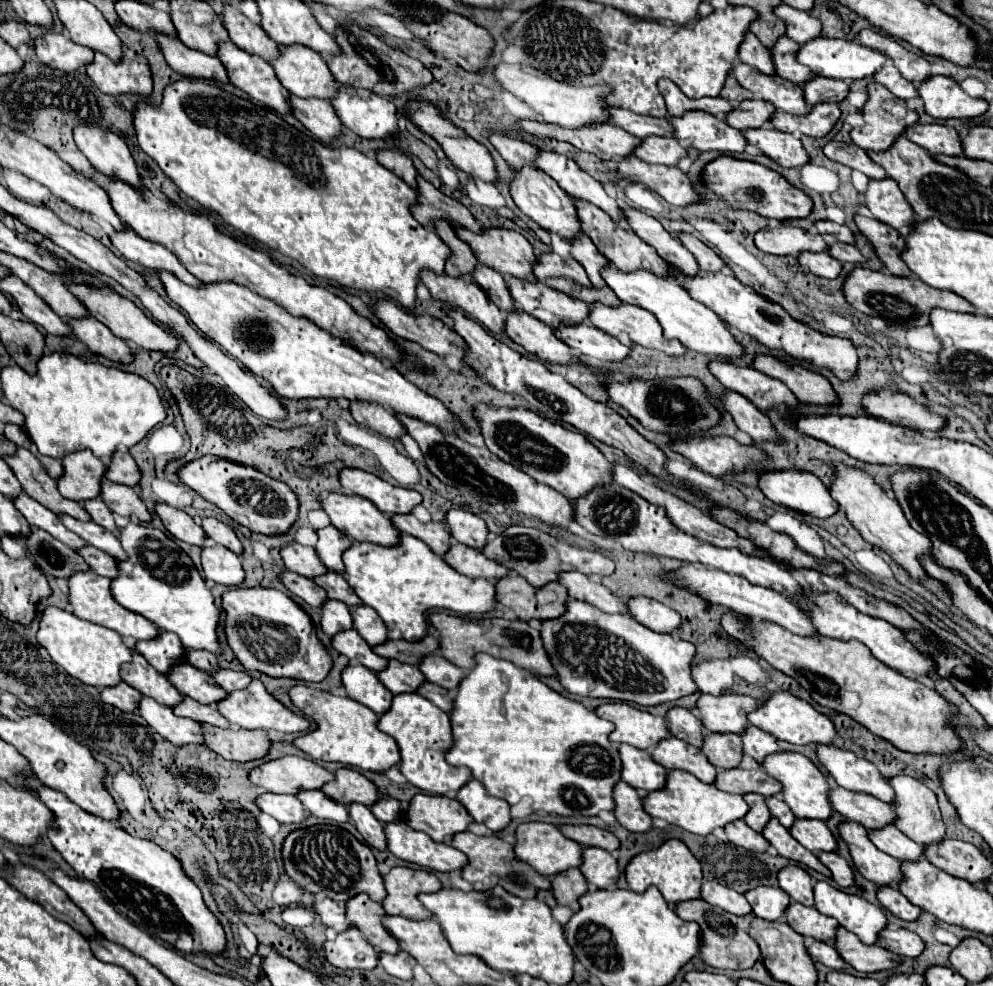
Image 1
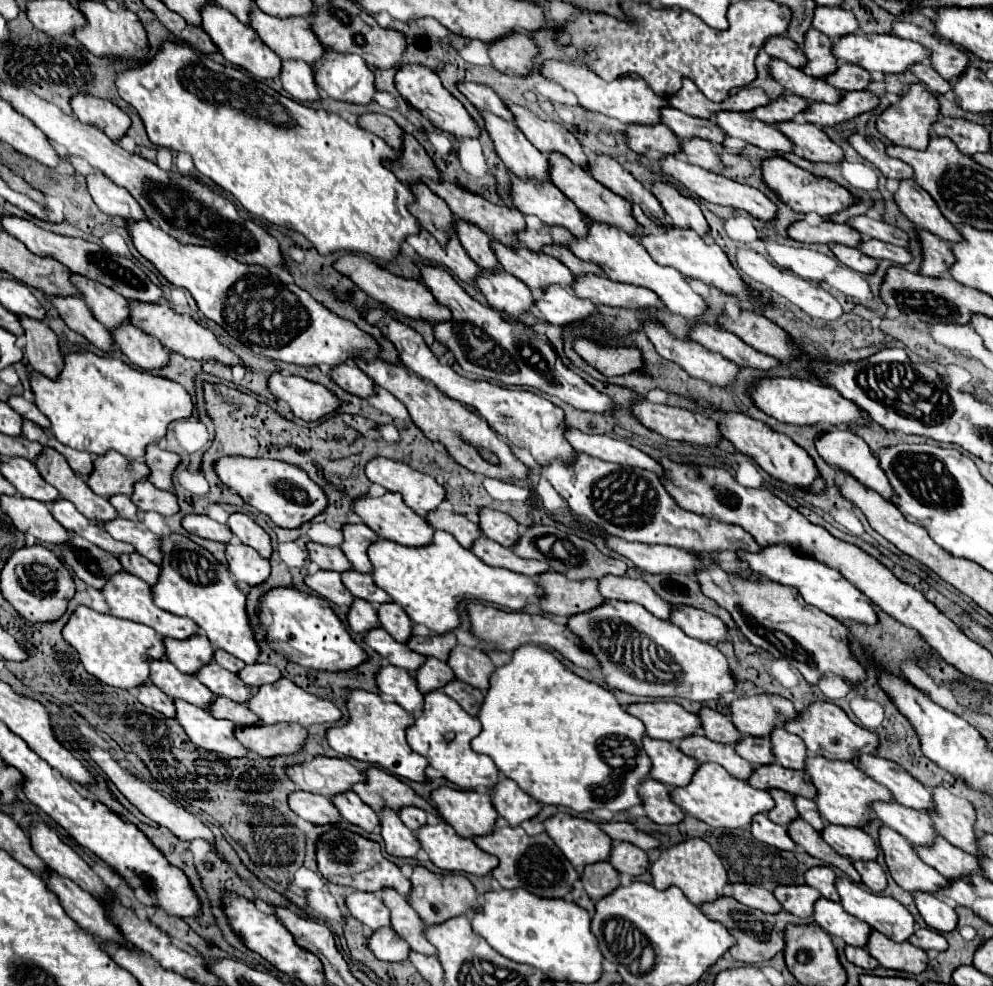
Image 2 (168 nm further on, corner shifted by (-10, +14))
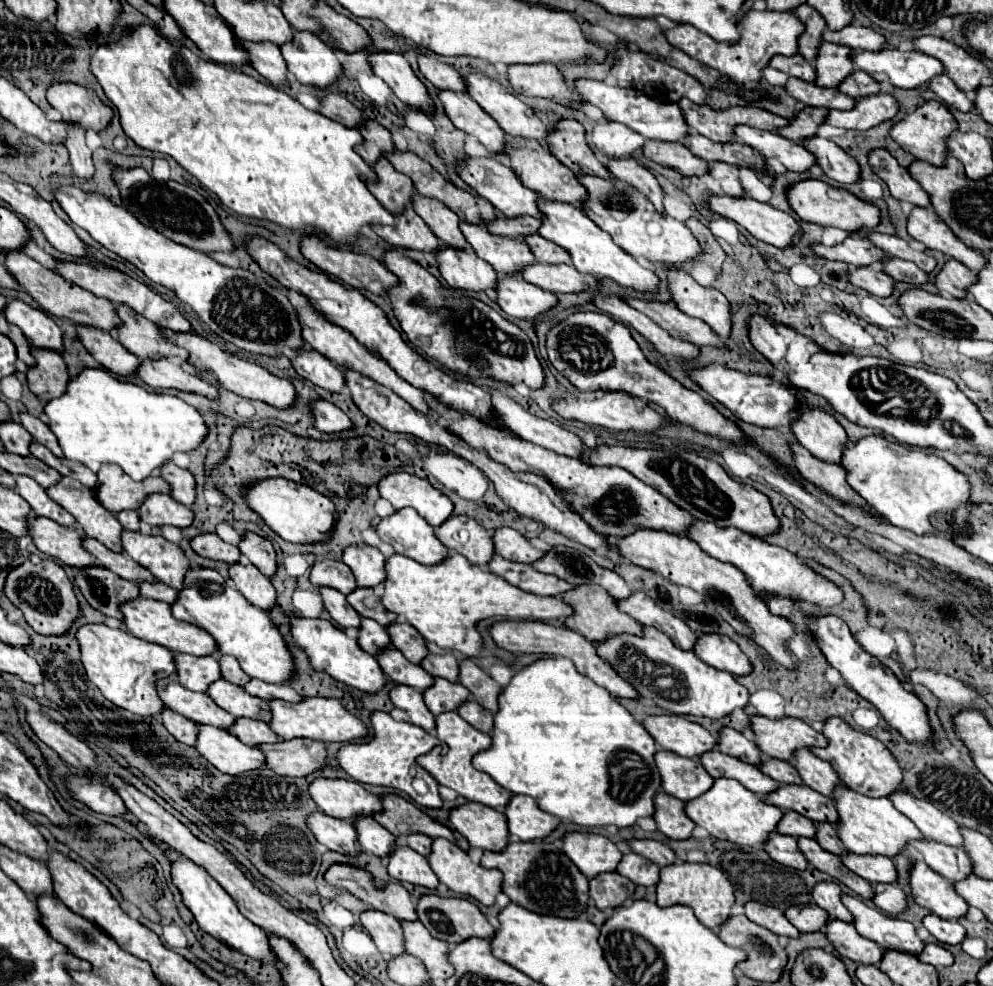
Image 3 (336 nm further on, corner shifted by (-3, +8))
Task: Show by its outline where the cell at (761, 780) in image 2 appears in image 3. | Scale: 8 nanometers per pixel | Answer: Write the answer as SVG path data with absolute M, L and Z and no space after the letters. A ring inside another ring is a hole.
M786 784L776 792L764 796L764 802L774 804L782 810L794 810L812 822L834 824L834 820L838 820L838 810L834 808L834 800L820 796L808 786Z

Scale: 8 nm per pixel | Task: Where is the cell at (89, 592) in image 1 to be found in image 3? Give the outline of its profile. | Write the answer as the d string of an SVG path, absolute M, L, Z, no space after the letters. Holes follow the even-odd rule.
M140 596L136 600L122 604L120 610L124 614L124 624L136 638L160 644L172 652L184 652L192 656L212 656L218 652L218 648L214 648L214 638L208 632L202 632L202 628L194 628L194 624L182 624L182 620L174 620L174 616L170 616L170 606L166 602Z

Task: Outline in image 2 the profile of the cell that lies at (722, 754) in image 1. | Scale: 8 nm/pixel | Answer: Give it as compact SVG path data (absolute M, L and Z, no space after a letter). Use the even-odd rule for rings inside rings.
M741 736L741 742L737 742L737 746L733 746L737 750L737 754L741 758L745 758L751 764L771 764L773 762L773 754L771 754L771 746L769 746L769 738L749 738L749 736Z

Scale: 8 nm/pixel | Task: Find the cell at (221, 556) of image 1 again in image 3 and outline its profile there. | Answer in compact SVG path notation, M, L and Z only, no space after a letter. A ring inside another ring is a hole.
M232 564L230 580L242 592L242 596L260 610L270 610L276 606L276 590L270 578L266 578L252 564Z

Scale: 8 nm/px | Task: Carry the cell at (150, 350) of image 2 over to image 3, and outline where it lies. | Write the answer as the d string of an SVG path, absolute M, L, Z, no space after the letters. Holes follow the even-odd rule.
M162 358L158 362L144 360L142 368L138 368L138 376L142 378L144 384L164 390L164 388L176 388L180 392L190 392L198 396L206 396L208 400L218 400L218 388L204 382L196 370L176 366L170 360Z

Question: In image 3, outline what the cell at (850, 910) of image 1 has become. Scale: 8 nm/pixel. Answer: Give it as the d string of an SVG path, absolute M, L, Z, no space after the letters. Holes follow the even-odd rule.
M842 896L844 906L854 914L854 926L860 936L880 944L884 950L898 950L918 956L924 948L924 942L918 938L914 924L886 916L878 908L870 908L860 898Z

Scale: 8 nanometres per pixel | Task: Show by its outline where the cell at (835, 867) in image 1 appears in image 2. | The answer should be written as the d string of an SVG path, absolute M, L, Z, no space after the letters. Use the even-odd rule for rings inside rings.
M853 862L855 870L861 876L861 882L875 894L879 894L885 884L887 884L887 876L883 872L883 868L877 862Z

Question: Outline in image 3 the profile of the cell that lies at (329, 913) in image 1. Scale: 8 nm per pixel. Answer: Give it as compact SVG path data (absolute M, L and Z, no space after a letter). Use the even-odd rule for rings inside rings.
M368 908L366 912L362 912L360 920L384 956L394 958L394 956L406 954L402 928L394 916Z

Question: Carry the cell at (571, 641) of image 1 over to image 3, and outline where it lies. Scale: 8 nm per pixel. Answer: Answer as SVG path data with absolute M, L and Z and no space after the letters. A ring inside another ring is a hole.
M644 628L644 636L614 636L598 644L598 654L608 660L622 678L626 678L644 700L652 700L656 706L666 708L672 714L720 720L738 708L746 708L750 698L750 692L734 676L708 666L694 652L678 648L656 628Z

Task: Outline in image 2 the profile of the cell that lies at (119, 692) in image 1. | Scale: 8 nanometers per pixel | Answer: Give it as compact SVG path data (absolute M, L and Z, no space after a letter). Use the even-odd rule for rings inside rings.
M147 682L145 686L137 686L137 690L133 690L133 694L143 706L153 708L153 710L165 714L167 718L175 716L175 706L173 706L171 698L167 694L163 694L155 684Z

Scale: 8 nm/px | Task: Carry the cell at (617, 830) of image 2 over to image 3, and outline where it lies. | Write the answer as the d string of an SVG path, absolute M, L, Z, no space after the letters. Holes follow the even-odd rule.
M630 840L628 846L632 848L632 852L648 858L648 860L654 862L654 864L670 866L670 864L676 862L674 850L668 848L668 846L662 844L662 842L656 842L656 840Z

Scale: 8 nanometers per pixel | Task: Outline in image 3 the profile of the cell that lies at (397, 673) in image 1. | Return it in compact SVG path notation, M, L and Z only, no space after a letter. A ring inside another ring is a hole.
M436 678L434 686L430 686L424 692L424 702L428 710L438 716L442 712L454 712L458 710L458 704L464 704L470 698L470 692L462 684L454 684L442 678Z

